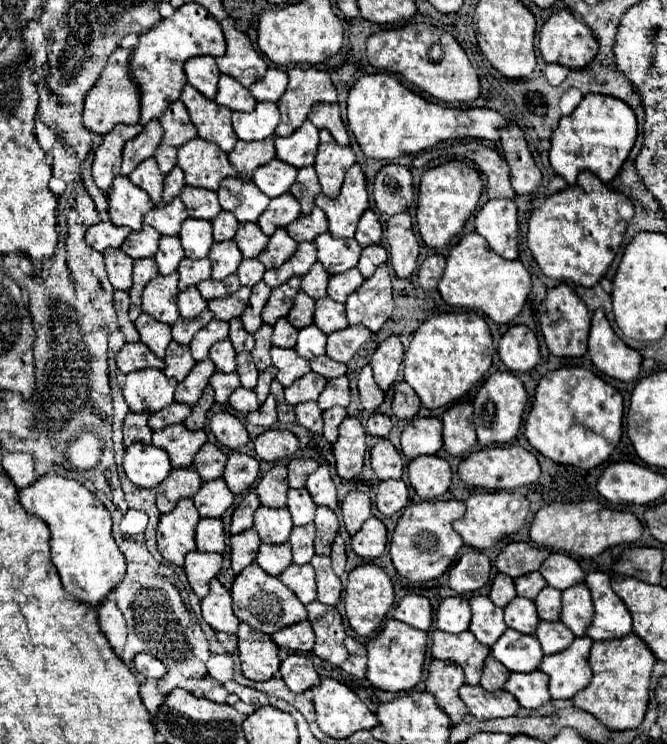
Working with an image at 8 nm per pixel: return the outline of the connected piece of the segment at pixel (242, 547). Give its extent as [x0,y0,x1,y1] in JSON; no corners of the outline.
[230,529,260,575]

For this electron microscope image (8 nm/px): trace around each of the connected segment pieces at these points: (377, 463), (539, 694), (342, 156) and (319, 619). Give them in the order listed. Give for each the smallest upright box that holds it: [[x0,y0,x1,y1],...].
[[372,439,402,479],[504,671,550,709],[314,129,356,197],[306,601,348,665]]

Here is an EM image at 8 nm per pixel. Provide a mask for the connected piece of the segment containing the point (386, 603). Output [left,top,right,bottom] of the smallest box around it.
[344,563,394,637]

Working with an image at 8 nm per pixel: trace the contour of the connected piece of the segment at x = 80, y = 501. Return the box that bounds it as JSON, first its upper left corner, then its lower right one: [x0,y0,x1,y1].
[18,471,126,607]

